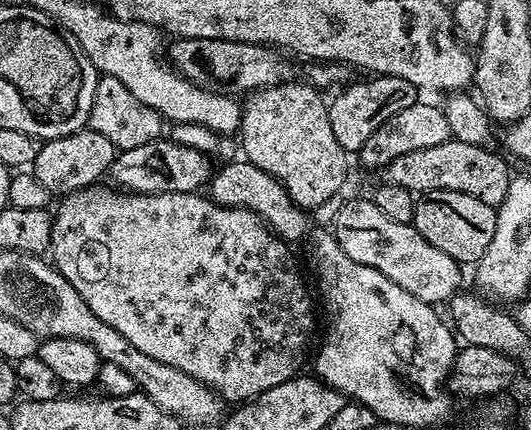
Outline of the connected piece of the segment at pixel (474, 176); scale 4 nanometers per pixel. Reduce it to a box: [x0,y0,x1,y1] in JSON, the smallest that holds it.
[381,139,512,208]

